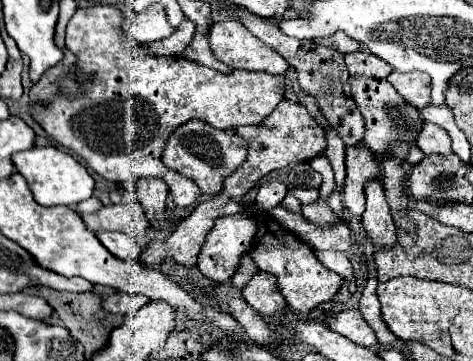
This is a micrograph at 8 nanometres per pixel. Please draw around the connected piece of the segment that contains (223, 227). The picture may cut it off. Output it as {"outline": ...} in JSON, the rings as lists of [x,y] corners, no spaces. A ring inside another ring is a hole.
{"outline":[[[246,213],[218,217],[214,221],[214,227],[206,235],[202,251],[198,255],[198,269],[202,271],[202,275],[208,277],[208,279],[212,279],[212,281],[226,281],[226,279],[230,279],[234,275],[234,271],[238,269],[242,253],[248,251],[254,245],[256,233],[258,233],[258,225]]]}

